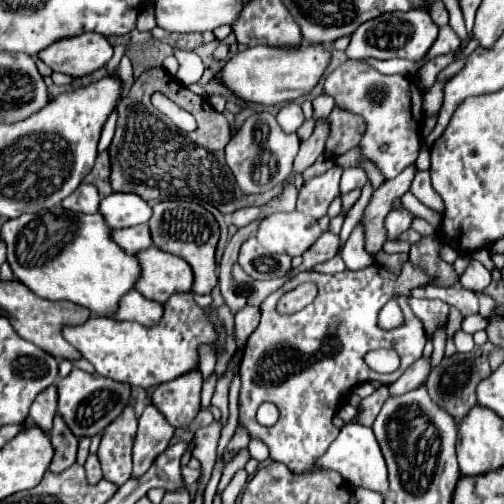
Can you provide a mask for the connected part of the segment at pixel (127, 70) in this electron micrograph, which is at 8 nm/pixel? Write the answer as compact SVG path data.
M124 55L122 60L120 61L118 70L116 72L120 80L122 80L123 84L123 90L122 94L120 95L120 98L123 98L128 94L130 88L132 87L132 84L134 83L134 77L133 77L133 70L132 70L132 63L130 62L130 59Z

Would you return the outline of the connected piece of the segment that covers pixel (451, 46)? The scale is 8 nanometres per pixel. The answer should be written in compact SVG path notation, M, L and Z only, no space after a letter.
M444 26L444 28L440 28L438 40L434 42L434 46L432 46L432 50L426 54L426 58L432 60L432 58L436 58L436 56L440 56L440 54L454 52L458 46L460 46L460 38L458 38L458 34L456 34L450 26Z

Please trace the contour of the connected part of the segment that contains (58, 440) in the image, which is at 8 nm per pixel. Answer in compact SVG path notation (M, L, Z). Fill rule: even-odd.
M56 416L50 440L52 440L52 448L54 448L54 458L50 462L50 470L58 474L60 470L66 470L76 462L78 438L68 430L68 426L64 426L64 420L60 416Z

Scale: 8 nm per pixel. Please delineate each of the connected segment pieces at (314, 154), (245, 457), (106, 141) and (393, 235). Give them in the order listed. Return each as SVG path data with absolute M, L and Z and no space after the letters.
M318 120L312 136L310 136L306 142L300 144L300 152L298 152L298 156L296 156L296 160L294 160L294 170L292 170L292 174L286 178L284 184L294 182L296 174L302 174L308 166L312 166L312 164L316 162L316 158L324 152L324 142L326 142L326 138L328 138L328 122L326 122L326 120Z
M244 448L244 450L240 450L226 466L224 466L224 472L222 472L222 480L220 480L220 484L218 484L218 492L222 492L226 486L228 486L228 482L230 482L230 478L234 476L234 472L236 470L240 470L240 468L244 468L244 464L250 460L250 452Z
M114 109L112 114L108 117L106 124L102 130L100 140L98 143L98 153L101 153L108 149L111 141L114 137L115 129L116 129L116 122L118 119L118 112L117 109Z
M396 208L386 216L386 230L388 230L388 238L396 240L404 230L410 228L414 216L406 210L406 208Z

